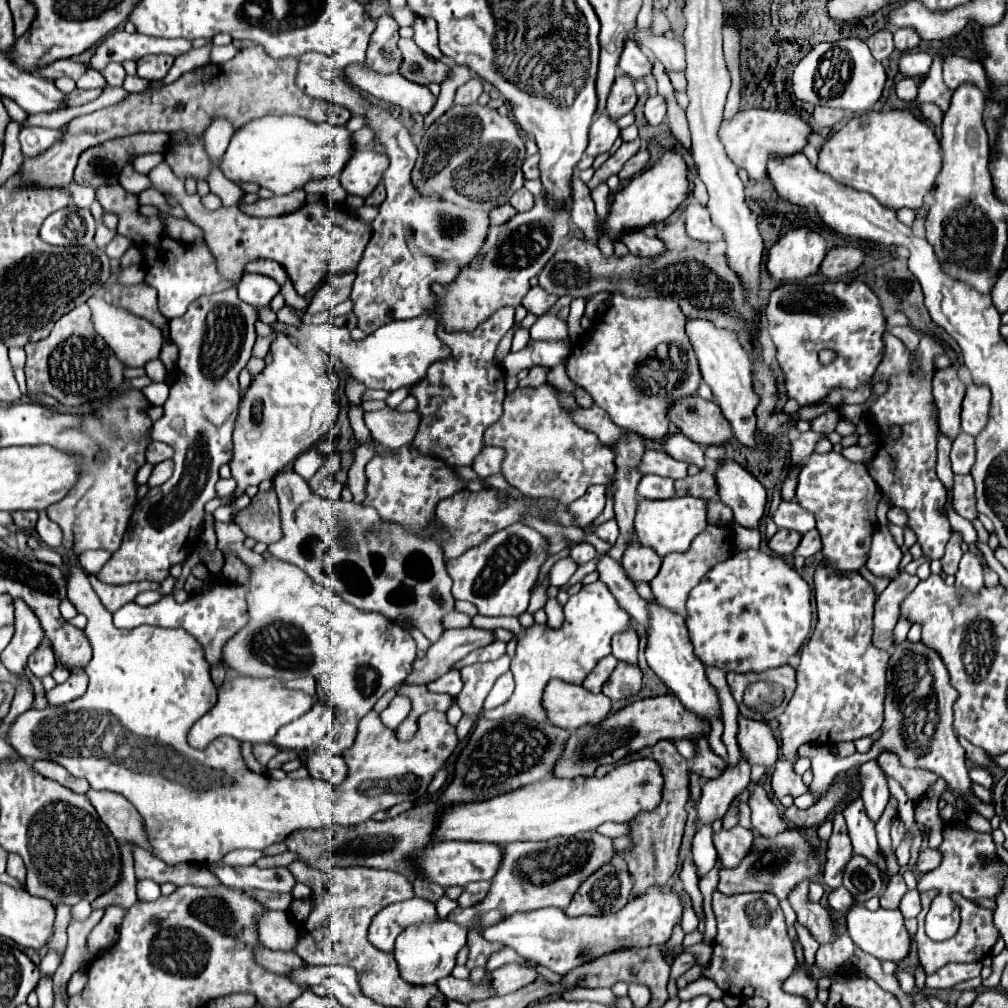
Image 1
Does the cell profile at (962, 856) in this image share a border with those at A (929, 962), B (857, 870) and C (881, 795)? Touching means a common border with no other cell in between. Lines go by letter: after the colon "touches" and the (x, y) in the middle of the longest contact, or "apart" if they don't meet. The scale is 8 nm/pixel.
A: touches (963, 896)
B: apart
C: apart

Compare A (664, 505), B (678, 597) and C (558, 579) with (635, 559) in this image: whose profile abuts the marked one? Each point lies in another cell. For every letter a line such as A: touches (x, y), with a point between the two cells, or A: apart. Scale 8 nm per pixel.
A: touches (649, 547)
B: touches (658, 571)
C: apart

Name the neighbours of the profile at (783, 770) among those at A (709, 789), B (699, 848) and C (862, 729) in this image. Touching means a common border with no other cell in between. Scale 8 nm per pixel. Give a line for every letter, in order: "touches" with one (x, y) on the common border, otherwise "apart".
A: apart
B: apart
C: touches (786, 757)

